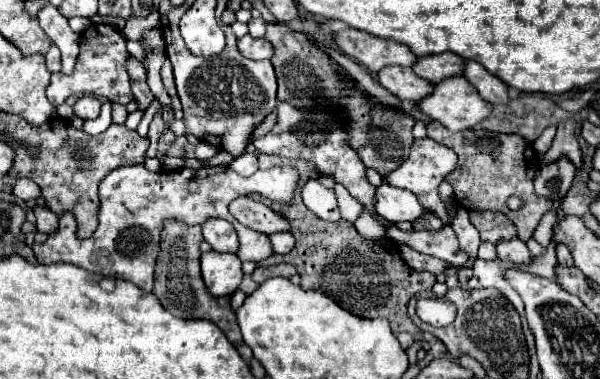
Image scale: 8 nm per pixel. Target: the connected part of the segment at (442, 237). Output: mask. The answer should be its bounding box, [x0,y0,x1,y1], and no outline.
[379,218,469,268]

